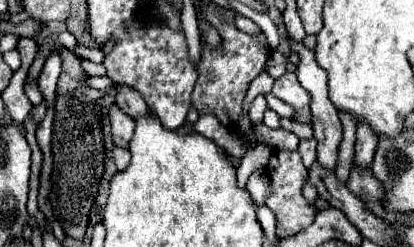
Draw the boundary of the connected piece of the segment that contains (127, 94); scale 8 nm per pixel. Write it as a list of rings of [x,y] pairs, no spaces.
[[[123,86],[117,88],[117,106],[131,118],[139,118],[139,116],[149,114],[145,100],[133,88],[123,88]]]

